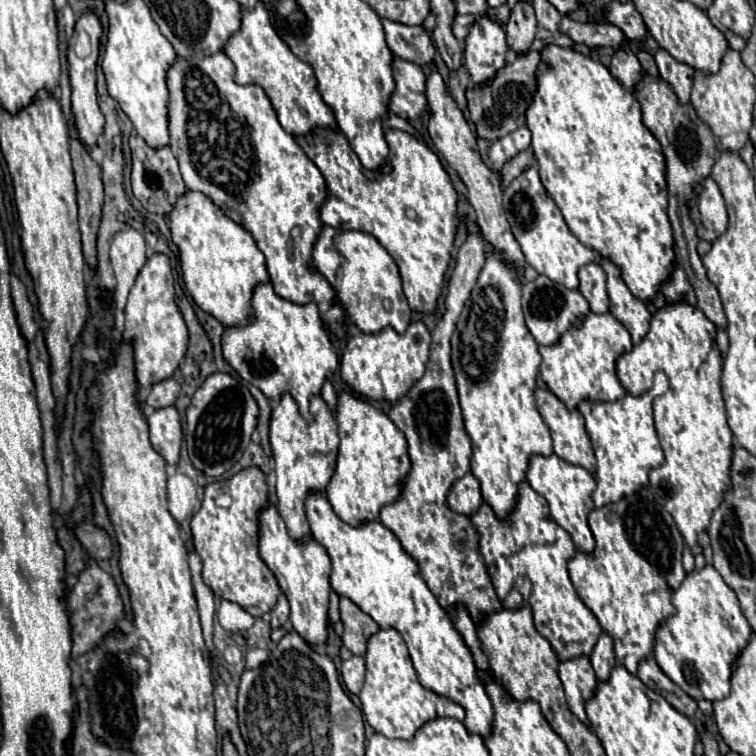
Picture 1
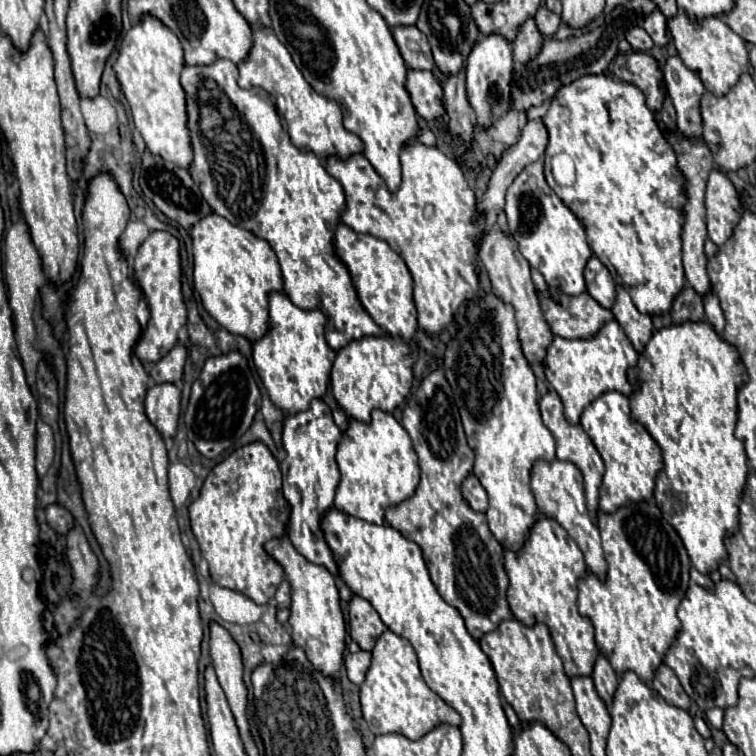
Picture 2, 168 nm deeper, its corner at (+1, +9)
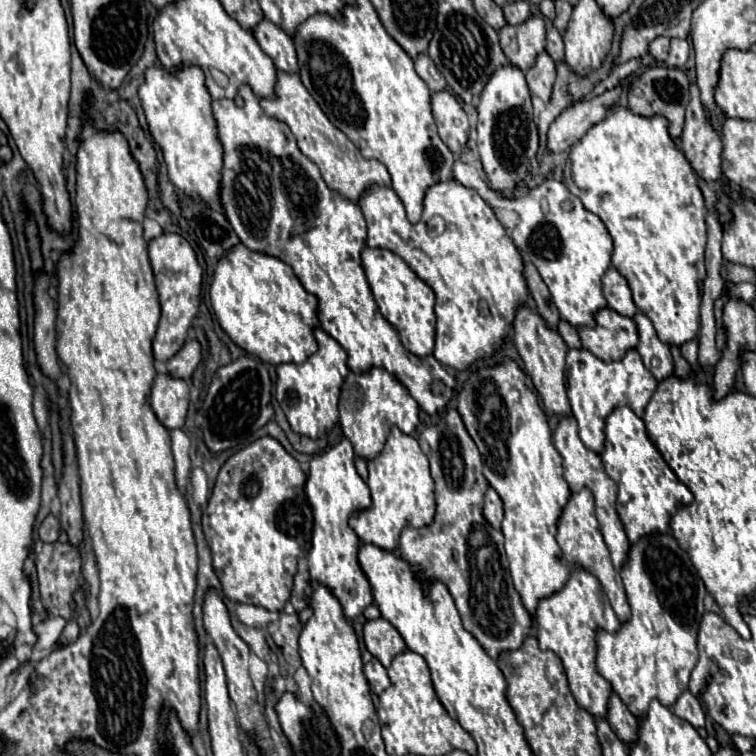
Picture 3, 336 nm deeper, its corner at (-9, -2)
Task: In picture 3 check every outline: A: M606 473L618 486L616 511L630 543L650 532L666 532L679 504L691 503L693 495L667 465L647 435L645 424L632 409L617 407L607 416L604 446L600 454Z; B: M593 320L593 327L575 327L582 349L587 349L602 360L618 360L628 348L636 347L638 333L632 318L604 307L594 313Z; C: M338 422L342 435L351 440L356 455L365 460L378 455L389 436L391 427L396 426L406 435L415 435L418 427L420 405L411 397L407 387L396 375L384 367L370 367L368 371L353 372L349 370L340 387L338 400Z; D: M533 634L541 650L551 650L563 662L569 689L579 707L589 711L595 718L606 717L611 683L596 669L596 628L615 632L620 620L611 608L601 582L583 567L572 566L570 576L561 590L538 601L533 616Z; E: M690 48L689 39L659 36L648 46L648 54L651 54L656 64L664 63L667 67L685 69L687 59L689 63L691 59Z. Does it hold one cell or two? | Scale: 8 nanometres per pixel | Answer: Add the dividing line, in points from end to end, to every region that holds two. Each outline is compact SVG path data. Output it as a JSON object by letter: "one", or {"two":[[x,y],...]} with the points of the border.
{"A":"one","B":"one","C":"one","D":"one","E":{"two":[[670,38],[667,50],[664,62]]}}

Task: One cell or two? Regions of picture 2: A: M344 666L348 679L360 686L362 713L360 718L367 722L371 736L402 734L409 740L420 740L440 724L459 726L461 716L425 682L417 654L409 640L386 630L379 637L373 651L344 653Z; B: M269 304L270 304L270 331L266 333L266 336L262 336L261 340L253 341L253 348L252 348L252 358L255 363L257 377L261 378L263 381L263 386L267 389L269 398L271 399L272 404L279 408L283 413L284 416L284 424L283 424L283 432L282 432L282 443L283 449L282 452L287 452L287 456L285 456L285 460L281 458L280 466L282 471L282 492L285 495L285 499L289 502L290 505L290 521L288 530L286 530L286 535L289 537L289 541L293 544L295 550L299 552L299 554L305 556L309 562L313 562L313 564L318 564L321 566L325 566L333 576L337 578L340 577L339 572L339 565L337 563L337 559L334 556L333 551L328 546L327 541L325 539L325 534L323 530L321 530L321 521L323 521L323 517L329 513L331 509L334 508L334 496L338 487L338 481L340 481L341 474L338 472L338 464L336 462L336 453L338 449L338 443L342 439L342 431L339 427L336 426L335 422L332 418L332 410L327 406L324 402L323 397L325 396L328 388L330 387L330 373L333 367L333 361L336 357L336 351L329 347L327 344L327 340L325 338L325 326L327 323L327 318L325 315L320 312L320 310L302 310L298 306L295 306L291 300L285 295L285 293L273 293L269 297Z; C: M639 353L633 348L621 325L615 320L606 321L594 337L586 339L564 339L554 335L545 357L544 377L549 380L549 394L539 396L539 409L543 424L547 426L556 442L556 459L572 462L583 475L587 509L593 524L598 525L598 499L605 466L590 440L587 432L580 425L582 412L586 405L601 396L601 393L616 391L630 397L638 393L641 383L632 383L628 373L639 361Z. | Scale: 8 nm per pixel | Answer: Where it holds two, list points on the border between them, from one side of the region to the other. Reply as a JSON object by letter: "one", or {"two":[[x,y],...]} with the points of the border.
{"A":{"two":[[371,651],[370,665],[364,680],[359,685]]},"B":{"two":[[322,399],[315,398],[308,408],[285,414]]},"C":{"two":[[550,389],[559,396],[563,405],[564,417],[572,424],[579,424]]}}

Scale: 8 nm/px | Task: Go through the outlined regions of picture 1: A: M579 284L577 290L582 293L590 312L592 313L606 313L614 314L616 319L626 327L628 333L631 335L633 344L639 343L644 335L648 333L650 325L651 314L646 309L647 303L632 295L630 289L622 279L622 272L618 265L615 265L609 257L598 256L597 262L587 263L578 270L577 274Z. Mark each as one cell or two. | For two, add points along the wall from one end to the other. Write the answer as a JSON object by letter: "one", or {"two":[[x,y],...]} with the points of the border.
{"A":{"two":[[597,261],[606,276],[609,311]]}}

